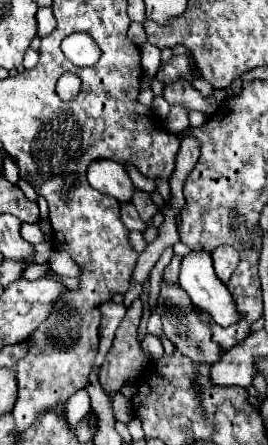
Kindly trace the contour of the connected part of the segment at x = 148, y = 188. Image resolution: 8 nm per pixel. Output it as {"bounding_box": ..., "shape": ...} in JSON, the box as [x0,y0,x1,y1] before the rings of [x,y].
{"bounding_box":[126,165,156,194],"shape":[[[127,165],[126,170],[135,187],[149,194],[156,190],[155,181],[142,175],[133,165]]]}

